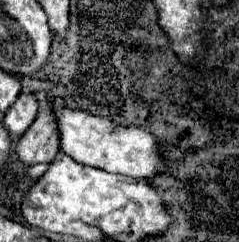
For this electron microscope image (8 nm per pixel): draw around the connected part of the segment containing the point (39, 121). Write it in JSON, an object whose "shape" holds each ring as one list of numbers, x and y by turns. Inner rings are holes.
{"shape":[[46,105,20,137,16,145,16,157,26,167,32,167,38,163,50,163,58,151,60,139,56,135,56,123,52,121,52,107]]}

